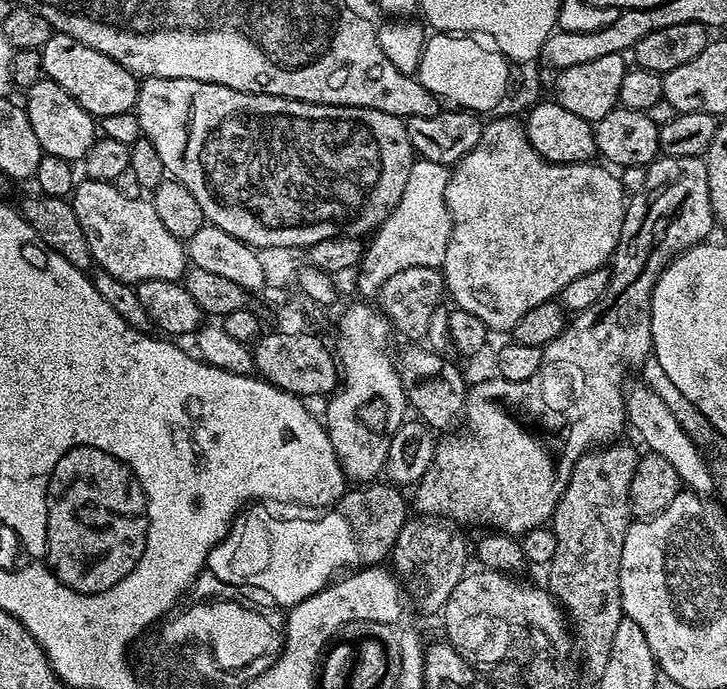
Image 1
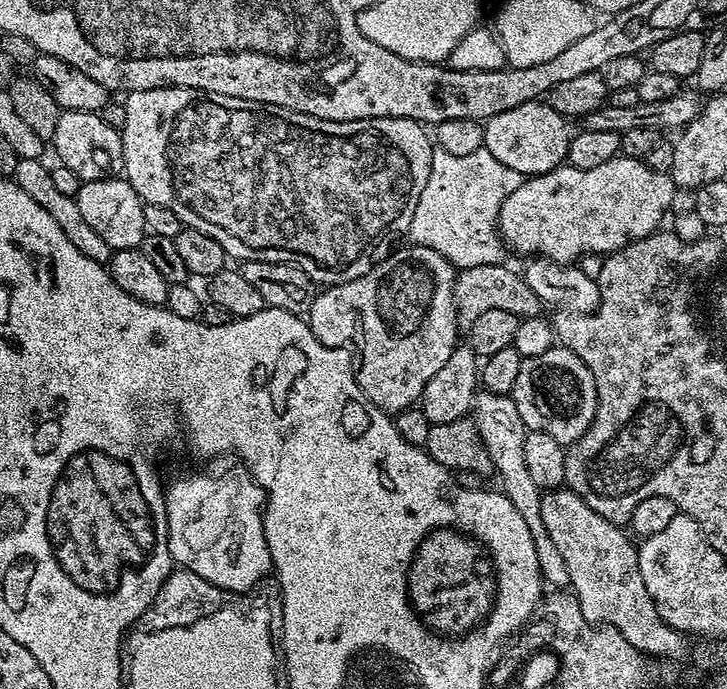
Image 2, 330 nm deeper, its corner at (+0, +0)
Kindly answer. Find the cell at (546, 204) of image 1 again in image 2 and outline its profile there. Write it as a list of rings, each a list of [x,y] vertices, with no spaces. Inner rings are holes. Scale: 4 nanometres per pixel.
[[[619,155],[610,158],[610,162],[602,162],[602,166],[594,166],[590,170],[578,170],[571,166],[561,166],[550,170],[541,176],[529,176],[521,179],[518,190],[514,190],[514,194],[510,194],[506,198],[506,202],[502,202],[500,207],[500,218],[498,221],[498,231],[500,239],[504,241],[509,249],[512,248],[516,252],[521,252],[524,258],[531,258],[537,254],[548,256],[552,260],[558,261],[560,264],[579,261],[581,256],[591,256],[593,254],[607,254],[616,252],[620,248],[624,248],[630,242],[640,240],[644,236],[648,236],[651,232],[657,231],[661,227],[660,224],[664,220],[664,215],[668,212],[668,207],[672,204],[672,199],[678,195],[678,189],[675,182],[672,181],[671,175],[667,172],[659,172],[652,170],[650,166],[645,164],[644,160],[635,160],[632,156]]]

